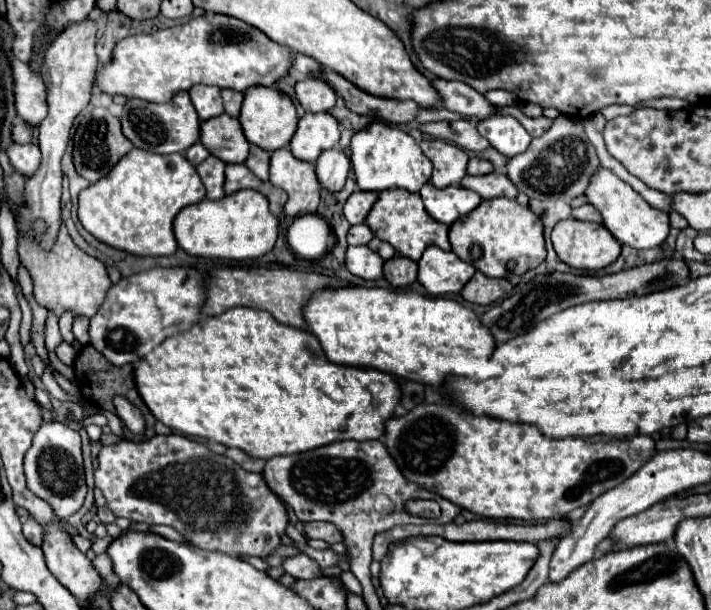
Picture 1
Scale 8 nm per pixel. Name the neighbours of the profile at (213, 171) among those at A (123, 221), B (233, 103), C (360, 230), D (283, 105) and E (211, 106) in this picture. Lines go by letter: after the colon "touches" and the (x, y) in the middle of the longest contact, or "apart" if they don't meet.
A: touches (201, 182)
B: apart
C: apart
D: apart
E: apart

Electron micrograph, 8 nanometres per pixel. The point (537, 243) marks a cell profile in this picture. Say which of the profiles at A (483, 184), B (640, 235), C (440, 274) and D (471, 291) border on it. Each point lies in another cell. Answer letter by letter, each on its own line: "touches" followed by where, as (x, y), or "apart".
A: touches (500, 196)
B: apart
C: touches (463, 260)
D: touches (493, 276)

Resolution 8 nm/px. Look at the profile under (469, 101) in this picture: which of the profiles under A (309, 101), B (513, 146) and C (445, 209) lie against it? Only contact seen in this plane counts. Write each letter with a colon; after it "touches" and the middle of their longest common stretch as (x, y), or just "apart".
A: apart
B: touches (485, 117)
C: apart

